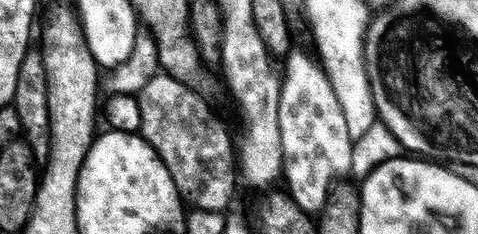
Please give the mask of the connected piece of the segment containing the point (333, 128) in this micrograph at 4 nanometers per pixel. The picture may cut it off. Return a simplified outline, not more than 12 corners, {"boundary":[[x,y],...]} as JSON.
{"boundary":[[289,54],[279,101],[284,175],[321,212],[354,139],[323,68]]}

